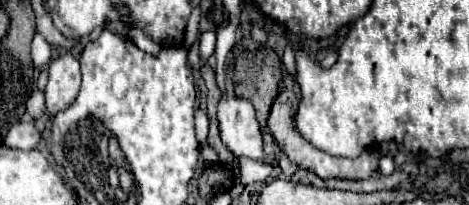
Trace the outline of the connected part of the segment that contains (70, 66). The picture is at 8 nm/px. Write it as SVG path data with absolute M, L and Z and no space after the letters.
M66 52L50 62L50 78L44 90L46 96L46 112L48 116L56 116L58 112L66 110L78 98L80 90L80 64L78 60Z

